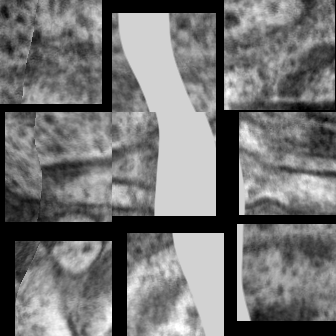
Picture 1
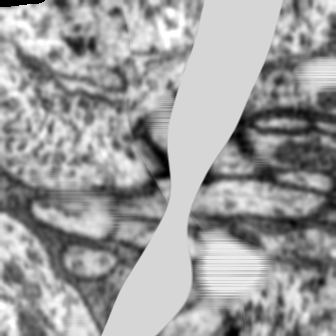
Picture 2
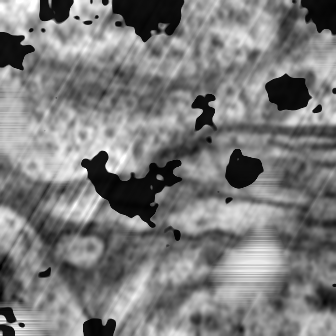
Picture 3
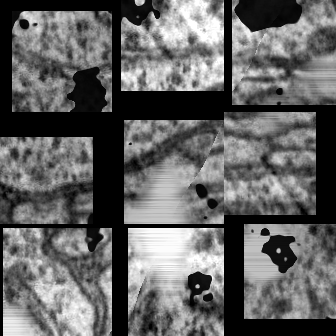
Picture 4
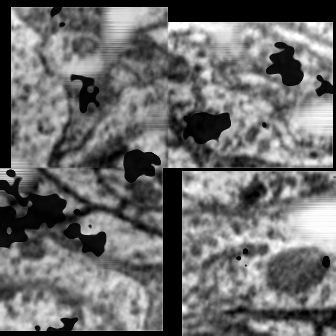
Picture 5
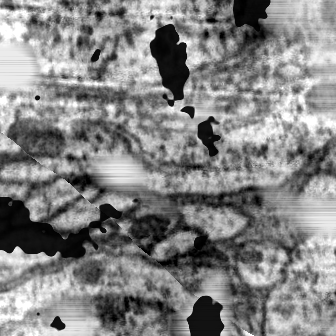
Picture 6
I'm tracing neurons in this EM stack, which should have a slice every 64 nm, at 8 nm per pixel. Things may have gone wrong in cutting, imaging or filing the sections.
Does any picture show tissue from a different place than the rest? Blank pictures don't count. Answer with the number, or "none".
none

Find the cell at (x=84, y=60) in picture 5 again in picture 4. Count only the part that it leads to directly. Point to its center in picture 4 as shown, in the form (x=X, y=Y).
(x=76, y=241)

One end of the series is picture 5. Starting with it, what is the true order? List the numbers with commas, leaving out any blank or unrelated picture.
5, 6, 1, 3, 2, 4

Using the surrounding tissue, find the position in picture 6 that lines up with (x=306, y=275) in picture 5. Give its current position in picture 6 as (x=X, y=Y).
(x=33, y=146)

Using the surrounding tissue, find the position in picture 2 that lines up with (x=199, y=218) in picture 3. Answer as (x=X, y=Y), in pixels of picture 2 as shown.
(x=232, y=201)

